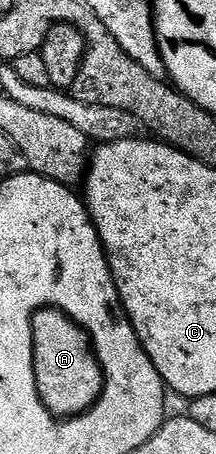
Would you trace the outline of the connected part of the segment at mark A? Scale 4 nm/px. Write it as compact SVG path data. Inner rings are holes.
M44 308L33 317L32 360L40 400L56 418L83 415L100 399L104 373L92 350L91 339L64 312Z

